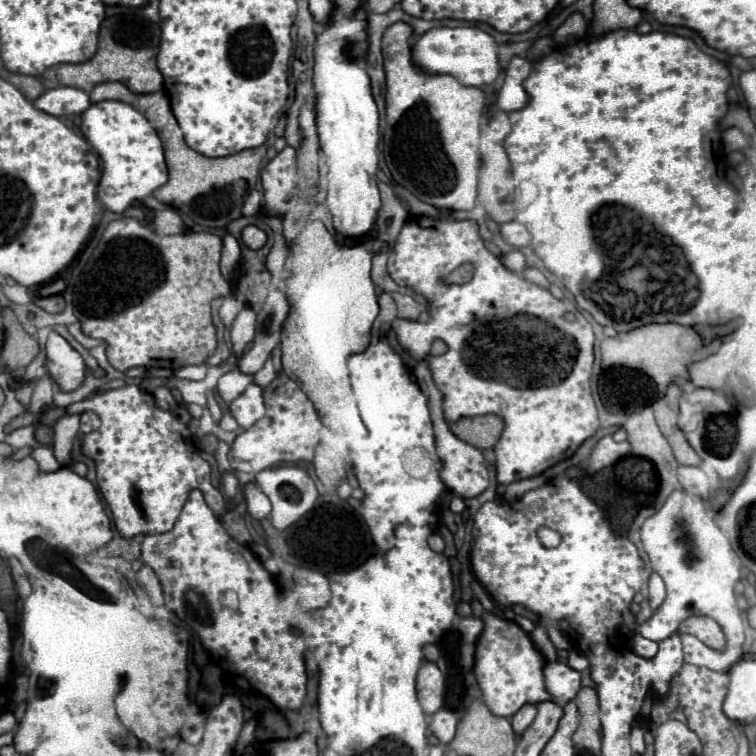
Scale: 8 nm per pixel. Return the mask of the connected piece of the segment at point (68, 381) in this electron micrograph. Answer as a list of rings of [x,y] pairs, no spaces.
[[[51,330],[47,338],[45,368],[47,368],[49,378],[63,392],[77,390],[87,376],[87,366],[81,354],[55,330]]]

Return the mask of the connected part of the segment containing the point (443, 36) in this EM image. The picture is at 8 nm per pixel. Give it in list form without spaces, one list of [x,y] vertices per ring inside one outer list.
[[[437,26],[419,36],[413,44],[413,64],[425,74],[451,74],[465,86],[491,84],[499,74],[495,40],[477,26]]]

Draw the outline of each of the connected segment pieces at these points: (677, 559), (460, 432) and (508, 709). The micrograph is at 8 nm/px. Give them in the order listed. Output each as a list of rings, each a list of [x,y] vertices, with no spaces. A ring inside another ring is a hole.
[[[677,490],[669,496],[665,506],[645,520],[641,528],[641,542],[651,560],[653,570],[663,578],[667,586],[667,598],[663,606],[639,628],[639,634],[649,640],[663,640],[679,630],[679,624],[693,616],[703,614],[715,618],[723,628],[727,646],[725,650],[713,650],[691,634],[681,634],[685,662],[705,666],[711,670],[729,670],[743,656],[743,620],[737,608],[733,588],[741,576],[741,560],[733,552],[727,536],[717,528],[715,520],[707,514],[705,502],[689,492]]]
[[[473,416],[473,418],[461,418],[455,424],[451,424],[451,430],[461,438],[463,442],[487,450],[493,448],[495,442],[501,436],[503,420],[499,416]]]
[[[483,612],[483,632],[475,646],[475,666],[473,674],[483,694],[483,702],[489,710],[503,718],[513,718],[523,704],[541,704],[545,700],[555,700],[545,686],[543,668],[547,664],[545,656],[535,648],[531,636],[513,620],[503,616]]]

